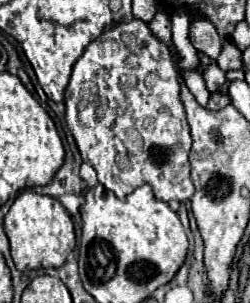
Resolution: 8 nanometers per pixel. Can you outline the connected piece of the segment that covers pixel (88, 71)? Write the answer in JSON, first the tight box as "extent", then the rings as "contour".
{"extent":[65,19,193,203],"contour":[[[133,19],[129,23],[119,23],[117,27],[109,29],[109,31],[103,31],[87,49],[85,53],[79,57],[79,61],[75,63],[73,67],[73,73],[71,73],[71,79],[69,79],[69,85],[65,89],[65,121],[67,121],[67,127],[69,131],[73,133],[73,139],[79,147],[79,153],[83,157],[83,161],[91,163],[93,169],[97,171],[97,179],[99,183],[113,191],[117,197],[125,197],[129,195],[133,189],[137,189],[139,185],[143,183],[149,183],[155,191],[155,197],[169,203],[169,201],[187,201],[191,199],[193,195],[193,181],[189,177],[189,151],[191,151],[191,133],[189,133],[189,123],[187,123],[187,117],[185,117],[185,109],[183,109],[183,103],[179,99],[179,81],[177,81],[177,61],[175,61],[175,55],[173,51],[163,43],[159,41],[153,31],[149,29],[147,23],[139,21],[139,19]]]}

